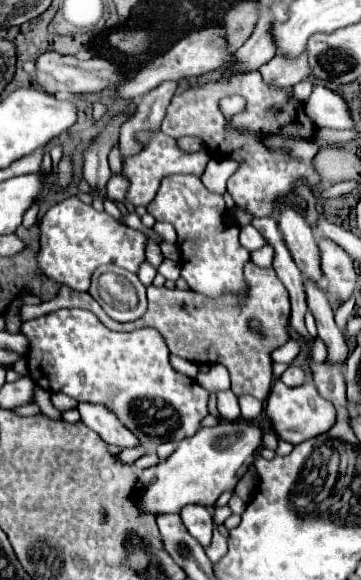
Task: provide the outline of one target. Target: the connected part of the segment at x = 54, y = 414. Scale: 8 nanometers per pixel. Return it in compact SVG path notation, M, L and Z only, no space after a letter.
M38 385L34 388L34 403L37 404L41 411L50 419L61 419L61 412L58 411L51 403L51 393L43 390Z

